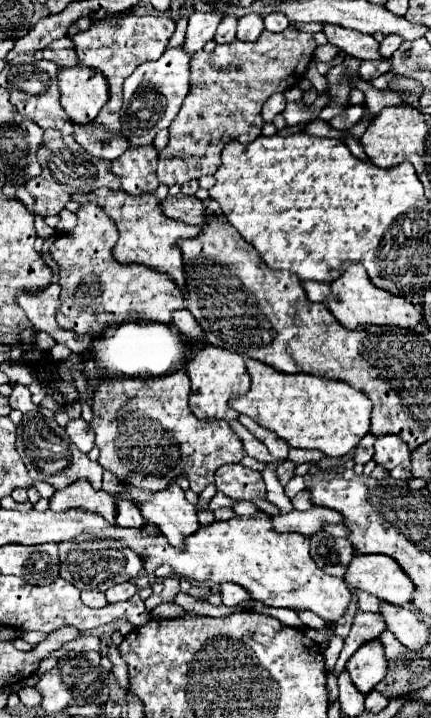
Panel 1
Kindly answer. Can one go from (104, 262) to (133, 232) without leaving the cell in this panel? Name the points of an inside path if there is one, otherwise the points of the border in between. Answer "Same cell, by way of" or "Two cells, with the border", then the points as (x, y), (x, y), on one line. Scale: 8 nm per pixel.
Two cells, with the border (104, 211), (110, 219), (114, 220), (116, 227), (118, 227), (119, 239), (113, 250), (114, 259), (118, 263), (145, 265), (153, 269)

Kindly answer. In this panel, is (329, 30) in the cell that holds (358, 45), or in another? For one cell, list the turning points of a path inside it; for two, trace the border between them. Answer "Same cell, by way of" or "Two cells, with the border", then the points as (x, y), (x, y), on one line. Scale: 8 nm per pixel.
Same cell, by way of (335, 39)

